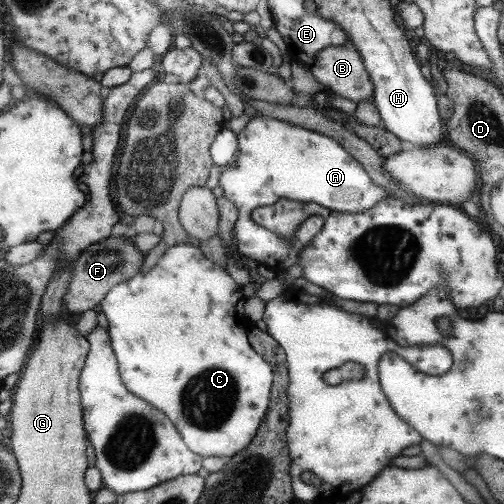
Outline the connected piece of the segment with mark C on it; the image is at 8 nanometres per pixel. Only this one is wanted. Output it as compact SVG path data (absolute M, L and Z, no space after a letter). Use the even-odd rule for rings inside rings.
M178 243L176 246L168 249L160 261L153 265L148 273L139 272L131 279L122 281L112 287L108 291L106 298L101 303L102 312L108 318L108 334L110 334L112 348L115 351L116 360L119 361L119 372L122 374L123 384L127 387L130 393L134 393L136 397L147 401L154 408L162 410L166 416L172 416L172 420L176 420L176 428L180 428L178 432L184 432L183 440L187 447L192 452L199 453L200 456L217 456L218 458L236 455L236 452L243 451L244 448L252 445L251 441L255 439L259 428L263 425L264 414L268 408L268 400L270 392L272 392L272 380L274 380L274 372L264 358L260 356L248 342L248 335L246 328L250 326L244 314L245 302L242 286L234 282L226 270L222 270L220 266L212 259L204 256L204 253L199 247L194 247L188 243Z

